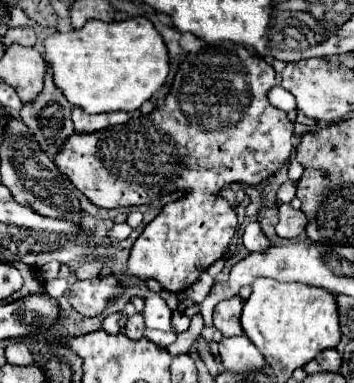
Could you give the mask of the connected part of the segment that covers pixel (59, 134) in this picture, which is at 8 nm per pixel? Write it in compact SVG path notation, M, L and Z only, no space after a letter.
M47 68L45 86L33 102L23 104L21 120L35 134L41 148L49 156L53 156L59 152L65 138L69 138L75 132L71 110L73 106L69 104L69 100L65 100L61 88L55 86L53 74Z

